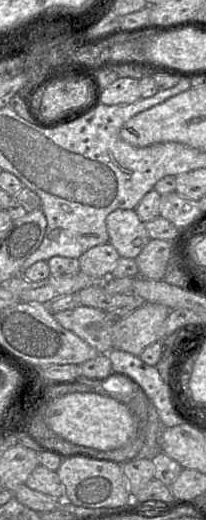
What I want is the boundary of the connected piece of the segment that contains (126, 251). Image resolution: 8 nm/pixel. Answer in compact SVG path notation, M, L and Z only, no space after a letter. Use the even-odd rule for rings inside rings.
M117 209L106 218L109 243L117 250L120 257L135 259L150 238L135 210Z

